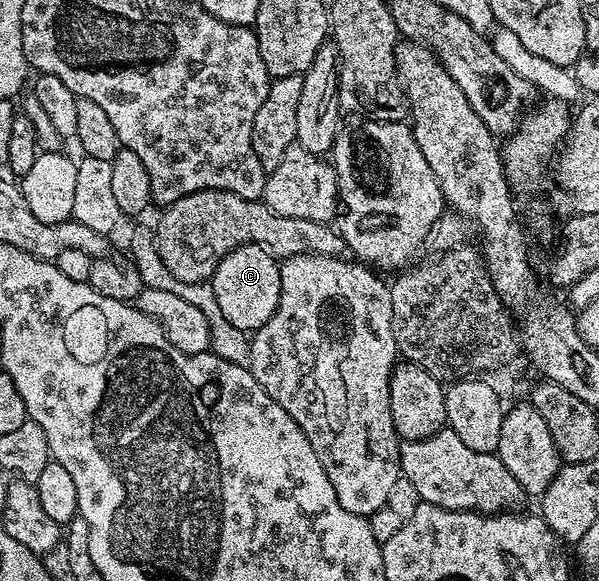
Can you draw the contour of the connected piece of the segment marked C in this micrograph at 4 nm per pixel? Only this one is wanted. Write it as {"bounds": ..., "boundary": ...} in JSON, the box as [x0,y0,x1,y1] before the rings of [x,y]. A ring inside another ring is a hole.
{"bounds":[212,243,280,333],"boundary":[[[249,243],[232,249],[214,270],[212,280],[216,305],[224,317],[247,333],[261,329],[276,313],[280,301],[280,263],[260,245]]]}

